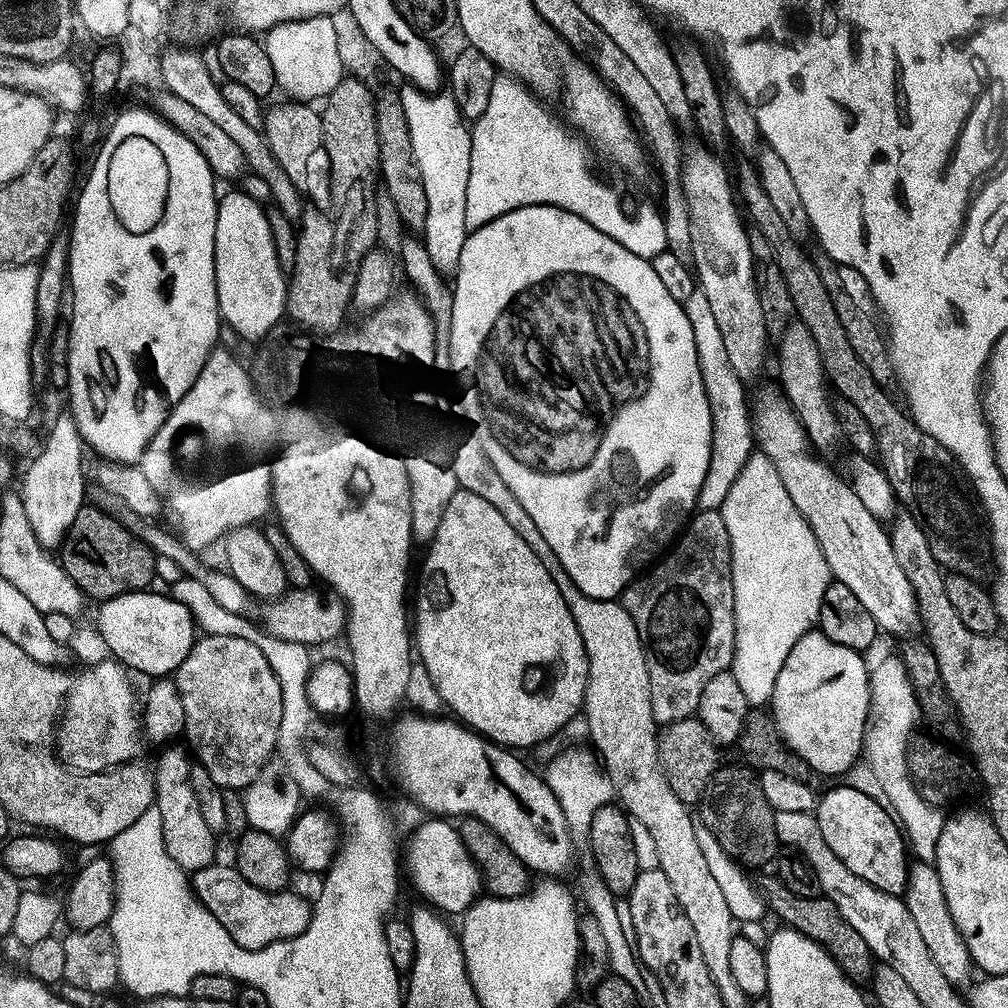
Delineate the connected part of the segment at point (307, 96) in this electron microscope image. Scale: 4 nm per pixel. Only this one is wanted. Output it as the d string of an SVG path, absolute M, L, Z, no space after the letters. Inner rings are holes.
M331 16L313 20L291 20L263 33L262 43L274 66L276 87L296 102L318 102L327 98L346 75L338 54L338 39Z

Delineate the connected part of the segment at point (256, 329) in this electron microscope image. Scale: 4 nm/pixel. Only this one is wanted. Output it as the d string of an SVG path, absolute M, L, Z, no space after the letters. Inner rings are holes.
M243 190L237 192L228 192L219 197L216 205L216 233L214 234L214 258L216 259L216 297L218 298L218 306L220 307L220 314L225 325L228 324L240 336L245 336L248 340L259 342L281 323L281 318L285 315L285 304L287 302L287 288L288 280L286 274L278 266L278 254L274 250L274 238L270 234L270 222L268 221L268 214L263 203L256 201L254 198L248 196Z

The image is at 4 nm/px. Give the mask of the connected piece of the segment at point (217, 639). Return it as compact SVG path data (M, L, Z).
M203 635L199 637L174 679L185 707L185 731L206 746L217 748L222 760L219 780L224 788L243 790L253 784L276 752L282 726L283 698L277 674L258 646L236 636Z

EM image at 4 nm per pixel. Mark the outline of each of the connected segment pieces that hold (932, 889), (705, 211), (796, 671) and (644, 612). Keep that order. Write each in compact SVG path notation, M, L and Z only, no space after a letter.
M916 860L909 867L908 881L904 887L902 899L906 910L910 910L910 915L914 917L921 937L926 942L926 950L930 950L930 958L934 958L938 970L946 974L951 984L967 985L973 979L972 956L966 950L966 942L960 931L954 926L954 918L950 918L950 906L946 906L946 894L942 894L942 878L938 878L935 863Z
M696 148L690 151L687 149L682 162L681 184L689 210L691 263L698 288L706 294L722 335L728 360L730 360L730 364L732 364L732 368L734 368L739 379L745 384L750 384L750 381L759 376L766 360L768 347L770 347L770 341L765 334L765 326L762 322L762 306L759 305L758 301L755 260L750 250L747 229L744 228L740 220L741 213L729 173L727 176L721 162L710 152L712 150L705 149Z
M813 630L794 642L794 650L790 650L790 654L786 654L786 662L782 662L782 670L770 701L770 712L784 743L812 772L839 777L861 759L864 735L868 730L870 690L873 687L868 681L868 668L864 665L864 659L861 653L846 646L838 646L838 642L830 642L823 632Z
M718 510L697 511L675 543L624 589L622 603L633 619L640 645L644 647L650 674L650 710L654 710L657 725L693 719L698 702L702 702L702 690L706 690L714 674L731 669L736 653L732 547L722 514Z

